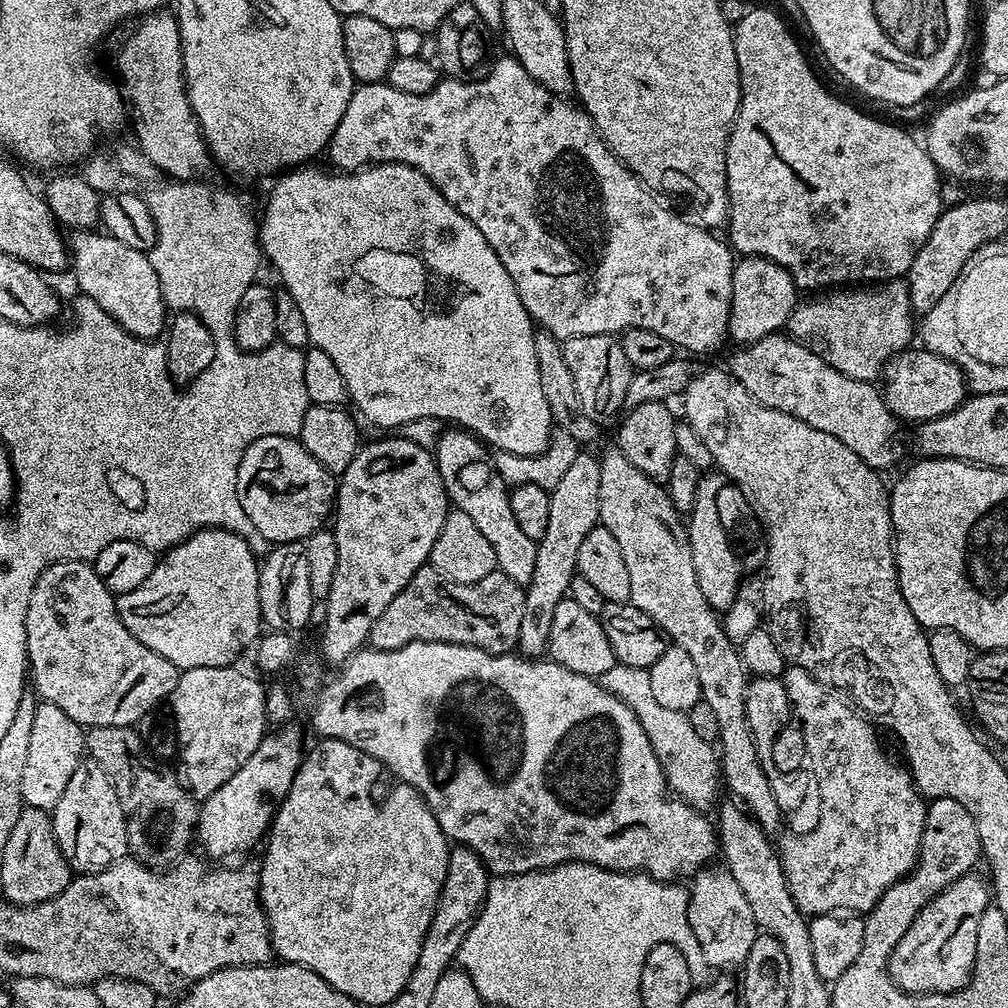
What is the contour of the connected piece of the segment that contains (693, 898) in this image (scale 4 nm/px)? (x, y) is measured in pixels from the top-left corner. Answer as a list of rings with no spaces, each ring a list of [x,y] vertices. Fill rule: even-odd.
[[[710,866],[710,874],[697,871],[691,880],[688,921],[690,930],[694,930],[699,955],[704,955],[708,964],[728,964],[734,960],[738,964],[743,963],[750,954],[754,939],[754,921],[750,902],[746,902],[746,894],[742,894],[738,882],[734,882],[734,878],[723,866]]]

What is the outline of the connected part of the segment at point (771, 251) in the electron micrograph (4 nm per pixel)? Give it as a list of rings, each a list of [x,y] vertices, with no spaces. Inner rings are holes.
[[[753,7],[734,26],[736,57],[740,71],[740,104],[736,120],[728,133],[726,146],[726,182],[728,183],[728,236],[731,247],[740,254],[765,256],[785,267],[796,282],[797,289],[828,290],[833,286],[852,286],[857,282],[892,282],[895,276],[907,277],[910,266],[926,238],[934,230],[936,219],[940,217],[941,173],[928,157],[928,149],[908,132],[903,132],[896,124],[875,120],[864,112],[859,112],[852,104],[839,100],[832,92],[824,89],[824,84],[812,73],[806,57],[800,53],[800,44],[792,37],[790,29],[784,25],[785,17],[779,11]]]

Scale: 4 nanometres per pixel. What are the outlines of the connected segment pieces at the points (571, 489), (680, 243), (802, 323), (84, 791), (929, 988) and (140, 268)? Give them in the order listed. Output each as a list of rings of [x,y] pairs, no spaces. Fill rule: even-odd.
[[[580,452],[574,458],[570,468],[564,472],[564,476],[557,481],[555,487],[549,493],[546,532],[544,532],[542,539],[537,541],[533,578],[525,589],[522,622],[519,623],[518,638],[516,639],[515,649],[521,659],[538,660],[543,657],[541,656],[543,653],[544,655],[547,653],[553,628],[554,610],[558,602],[565,599],[565,596],[569,593],[569,583],[576,572],[578,549],[582,546],[582,539],[586,538],[586,534],[599,523],[600,499],[597,496],[600,482],[599,459],[594,454],[592,456],[586,454],[586,452]]]
[[[515,58],[500,60],[496,64],[496,73],[485,75],[483,80],[467,80],[464,78],[444,78],[437,84],[434,90],[426,94],[406,94],[402,90],[393,88],[387,82],[378,84],[360,84],[355,89],[346,106],[346,114],[342,114],[342,122],[332,135],[332,141],[328,143],[326,156],[332,159],[333,169],[344,174],[353,174],[378,164],[405,164],[414,170],[421,172],[432,185],[439,190],[442,198],[450,202],[478,230],[482,230],[482,238],[498,254],[502,266],[506,266],[506,274],[510,274],[510,282],[514,282],[514,290],[518,290],[518,298],[522,298],[522,306],[528,311],[528,316],[533,325],[539,326],[550,336],[563,342],[575,336],[589,336],[598,334],[606,336],[623,331],[626,328],[645,328],[654,330],[654,334],[662,334],[677,349],[685,348],[688,352],[708,352],[711,348],[719,346],[726,340],[728,333],[728,316],[731,314],[732,298],[732,271],[734,267],[734,252],[723,239],[719,240],[712,232],[667,212],[658,201],[657,197],[641,182],[634,173],[624,166],[621,160],[609,150],[608,145],[600,138],[599,132],[593,126],[588,113],[577,107],[570,108],[565,99],[552,95],[530,74],[526,74],[523,66]],[[596,188],[606,190],[604,206],[606,206],[606,221],[614,225],[615,249],[614,258],[604,264],[584,264],[584,232],[580,232],[580,220],[584,220],[584,208],[600,208],[600,196],[596,196]]]
[[[860,286],[855,290],[828,290],[823,294],[809,295],[812,296],[809,300],[801,299],[793,309],[786,325],[787,331],[817,352],[829,368],[855,380],[875,381],[875,376],[877,379],[884,364],[910,344],[910,314],[905,304],[906,292],[903,287],[892,287],[896,286]]]
[[[85,758],[78,770],[66,782],[62,798],[51,809],[52,829],[62,854],[70,858],[77,873],[100,872],[129,855],[128,820],[124,817],[122,802],[112,785],[112,779],[102,770],[97,760]]]
[[[965,874],[929,899],[910,930],[896,943],[886,969],[891,981],[909,994],[953,994],[965,988],[975,968],[978,922],[990,907],[990,892]]]
[[[97,231],[76,232],[73,240],[70,240],[70,268],[76,271],[76,284],[79,291],[85,296],[94,298],[110,318],[114,318],[131,336],[138,337],[139,340],[155,341],[156,336],[165,331],[166,307],[163,300],[162,290],[159,286],[158,274],[155,273],[154,266],[151,265],[149,257],[143,251],[131,248],[126,243],[119,241],[111,234],[98,236]]]

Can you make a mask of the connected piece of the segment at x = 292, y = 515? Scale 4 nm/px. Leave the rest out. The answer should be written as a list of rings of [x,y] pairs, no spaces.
[[[288,434],[278,436],[260,436],[242,454],[240,465],[236,467],[236,497],[242,502],[242,510],[254,522],[261,536],[271,538],[307,538],[321,527],[320,519],[329,515],[330,501],[334,496],[334,488],[330,483],[329,473],[323,466],[300,445],[299,439]]]

